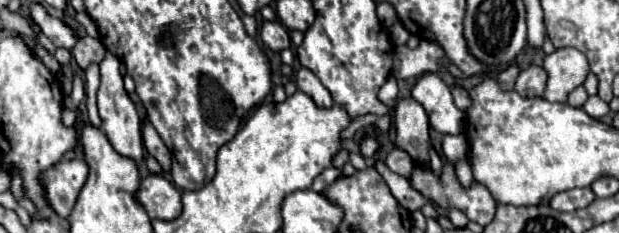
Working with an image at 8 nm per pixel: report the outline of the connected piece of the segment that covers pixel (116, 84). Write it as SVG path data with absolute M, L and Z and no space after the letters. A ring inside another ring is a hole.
M107 54L103 58L103 62L99 64L99 68L101 68L101 86L97 92L97 106L99 106L99 116L101 116L101 130L105 132L105 136L109 138L109 142L113 144L113 148L119 154L129 156L139 162L143 158L141 120L139 120L133 100L129 98L129 94L123 86L123 76L119 74L119 60L113 54Z

